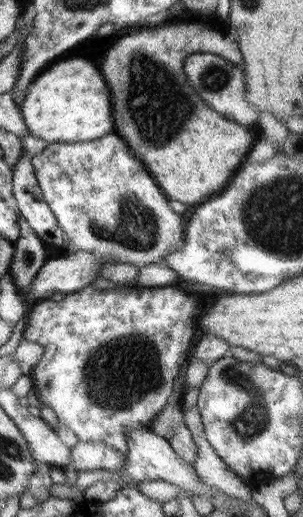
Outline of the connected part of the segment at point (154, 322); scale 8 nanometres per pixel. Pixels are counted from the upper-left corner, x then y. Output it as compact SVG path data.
M136 285L118 286L105 290L95 290L95 287L89 286L78 290L75 294L67 293L67 296L59 302L52 299L43 299L35 302L32 309L28 313L26 329L24 337L29 342L39 344L44 348L41 360L33 367L31 375L35 381L35 391L41 404L48 404L53 408L58 416L59 422L66 424L73 434L78 436L81 442L105 442L107 446L111 446L111 450L115 448L121 456L127 454L126 432L131 429L148 428L148 424L165 408L168 404L173 392L173 382L176 381L181 365L189 358L189 350L192 346L193 334L198 327L197 318L201 315L202 310L206 306L205 300L191 294L189 291L174 285L166 287L137 287Z

